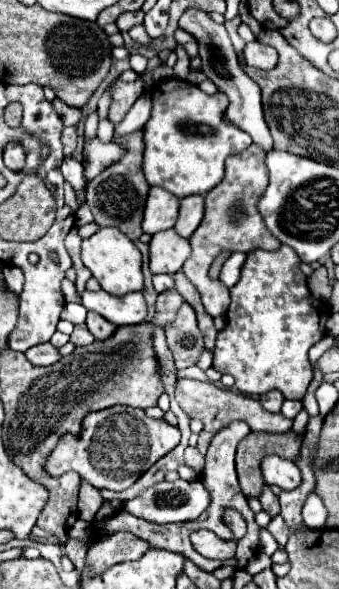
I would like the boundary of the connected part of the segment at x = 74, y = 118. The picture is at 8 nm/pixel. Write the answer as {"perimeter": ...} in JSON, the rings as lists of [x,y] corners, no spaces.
{"perimeter":[[[54,100],[54,110],[56,110],[56,114],[62,118],[62,122],[64,122],[64,126],[76,126],[78,122],[80,122],[80,116],[82,116],[82,112],[78,110],[78,108],[70,108],[70,106],[66,106],[64,102],[60,102],[60,100]]]}

